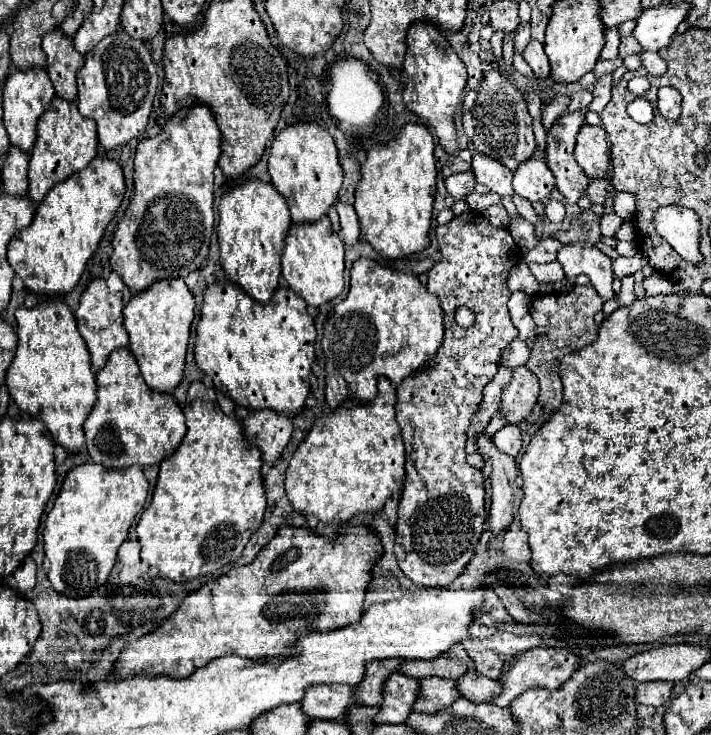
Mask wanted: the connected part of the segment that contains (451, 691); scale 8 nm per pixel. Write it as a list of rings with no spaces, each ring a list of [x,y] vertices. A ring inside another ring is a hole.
[[[429,677],[429,679],[421,679],[421,685],[425,685],[425,693],[421,693],[421,701],[413,705],[417,713],[439,713],[461,697],[455,681],[451,679]]]

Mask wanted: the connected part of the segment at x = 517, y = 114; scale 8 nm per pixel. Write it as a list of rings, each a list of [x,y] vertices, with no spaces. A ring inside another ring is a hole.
[[[495,67],[483,79],[483,85],[477,93],[477,101],[473,107],[475,119],[475,135],[473,143],[479,153],[489,157],[497,157],[505,163],[511,171],[515,171],[523,161],[531,159],[535,151],[535,137],[533,137],[533,117],[527,111],[527,103],[521,91]]]

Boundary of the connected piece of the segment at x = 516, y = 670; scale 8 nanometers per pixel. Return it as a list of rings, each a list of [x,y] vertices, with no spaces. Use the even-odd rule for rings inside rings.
[[[535,647],[535,649],[529,649],[525,653],[519,653],[517,657],[513,657],[511,661],[505,663],[505,669],[503,669],[501,677],[499,677],[499,681],[503,683],[503,691],[501,691],[501,697],[497,697],[493,703],[501,705],[501,707],[507,707],[517,695],[521,695],[525,689],[531,689],[531,687],[557,689],[577,671],[579,663],[581,663],[581,657],[575,655],[569,649]]]

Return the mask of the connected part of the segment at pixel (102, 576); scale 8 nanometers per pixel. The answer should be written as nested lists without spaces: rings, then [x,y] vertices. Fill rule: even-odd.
[[[97,463],[71,469],[63,481],[61,493],[45,519],[45,555],[51,563],[49,581],[59,595],[85,599],[97,587],[105,585],[115,561],[117,549],[127,539],[135,515],[145,507],[149,483],[141,467],[105,469]]]

